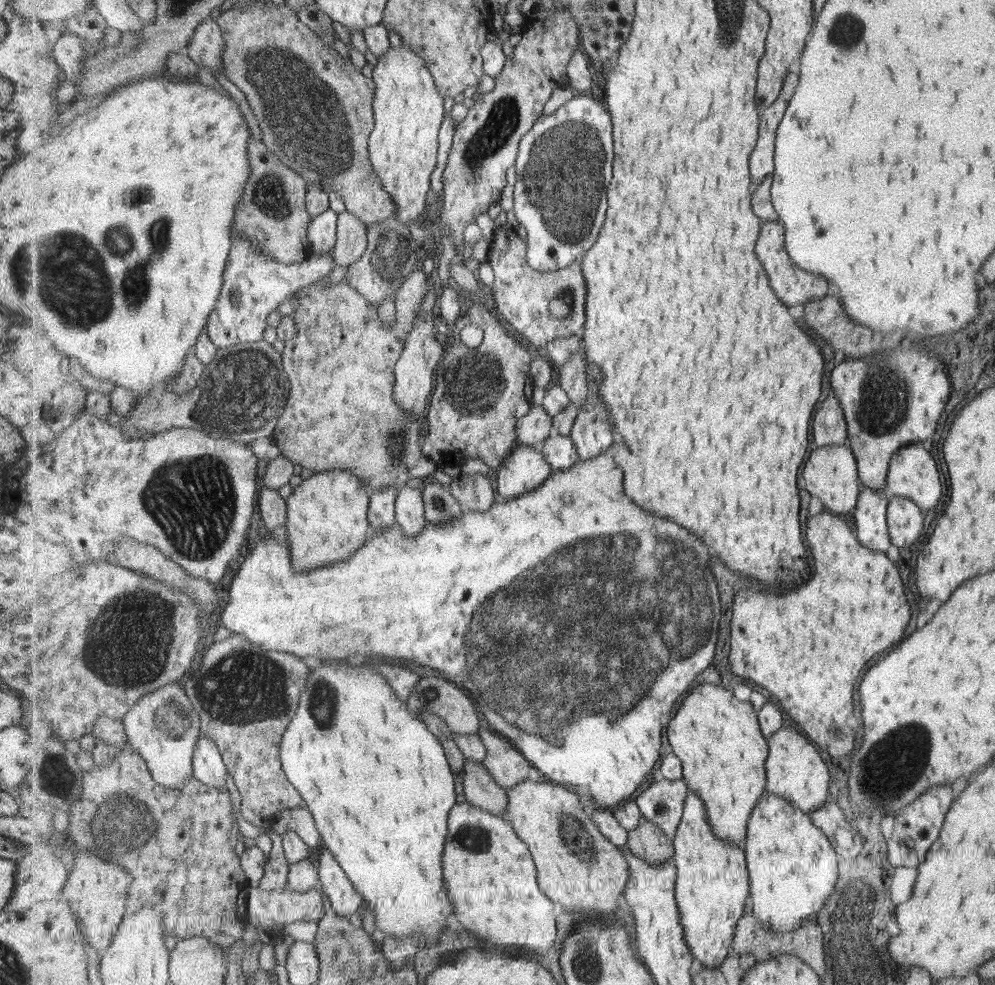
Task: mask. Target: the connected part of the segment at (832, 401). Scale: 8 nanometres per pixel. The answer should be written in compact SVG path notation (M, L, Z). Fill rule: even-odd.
M837 396L827 397L815 413L814 437L815 445L844 445L848 440L848 425L844 416L844 408Z

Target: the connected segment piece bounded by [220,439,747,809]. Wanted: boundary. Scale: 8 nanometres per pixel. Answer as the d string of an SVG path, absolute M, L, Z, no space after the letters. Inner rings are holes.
M617 439L609 451L597 458L579 460L567 470L552 472L543 485L527 495L515 500L499 500L485 512L465 510L461 516L455 516L447 524L429 522L422 534L415 538L407 536L399 524L383 532L372 532L353 558L341 564L333 563L329 568L321 566L305 574L295 574L289 542L285 546L274 540L271 534L269 538L263 538L239 566L230 583L228 600L220 614L221 624L233 634L243 636L264 649L303 658L317 656L323 661L359 660L373 654L409 662L410 666L419 670L422 666L438 670L445 679L469 692L483 714L482 722L511 740L524 753L525 758L543 772L544 779L586 791L592 796L595 807L617 808L639 790L639 786L653 773L657 762L662 760L659 755L659 750L663 748L661 718L675 708L679 698L687 698L687 692L691 690L695 678L705 672L715 658L717 636L721 634L721 589L744 589L747 582L747 577L745 579L743 574L725 568L713 556L713 552L709 552L709 548L705 548L701 540L689 534L685 528L641 510L633 498L629 498L625 488L629 486L629 472L637 472L637 456L633 456L622 439Z

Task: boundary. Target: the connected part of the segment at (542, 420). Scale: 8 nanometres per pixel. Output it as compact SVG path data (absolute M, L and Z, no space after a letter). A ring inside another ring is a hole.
M535 405L528 416L517 424L518 445L540 448L554 432L554 418L547 415L542 405Z

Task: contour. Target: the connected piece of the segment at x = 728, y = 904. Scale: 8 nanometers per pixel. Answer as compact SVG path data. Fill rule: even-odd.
M689 792L685 800L682 822L673 840L678 870L677 905L685 941L695 960L707 969L717 969L733 950L738 924L751 897L746 850L733 842L719 840L709 824L705 802L695 792Z

